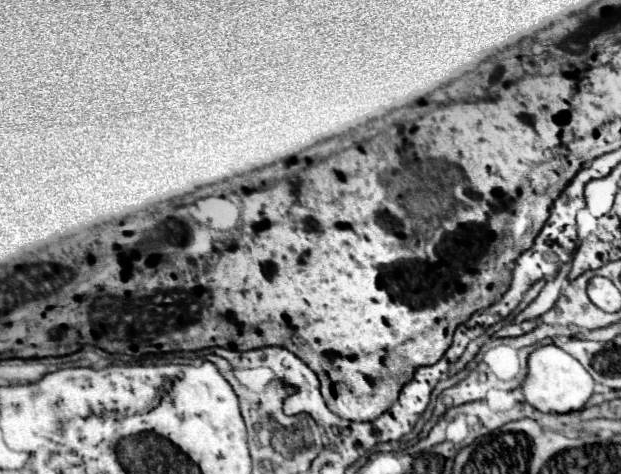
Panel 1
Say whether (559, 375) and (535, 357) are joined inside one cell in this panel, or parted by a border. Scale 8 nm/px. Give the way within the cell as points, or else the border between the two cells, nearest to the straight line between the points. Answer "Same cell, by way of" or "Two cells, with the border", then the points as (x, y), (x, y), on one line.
Same cell, by way of (548, 362)

